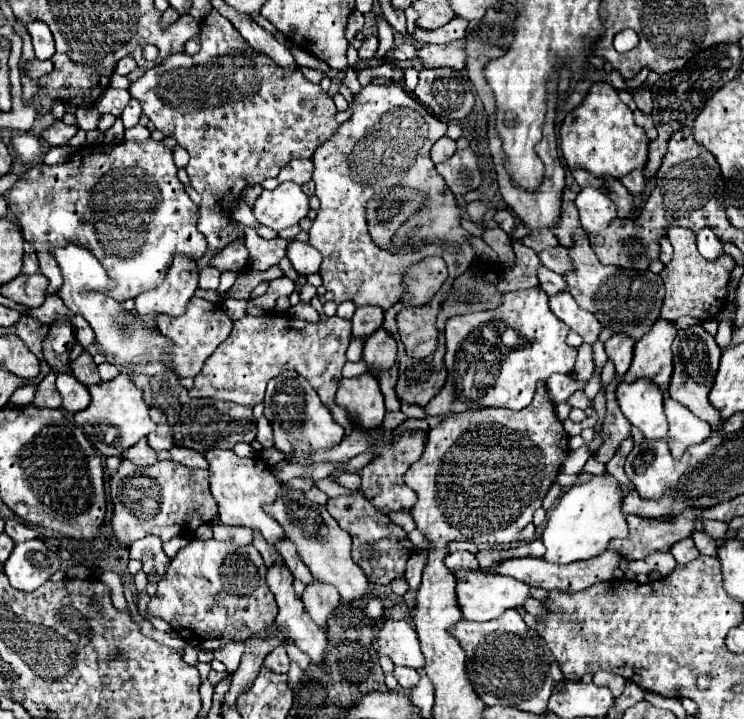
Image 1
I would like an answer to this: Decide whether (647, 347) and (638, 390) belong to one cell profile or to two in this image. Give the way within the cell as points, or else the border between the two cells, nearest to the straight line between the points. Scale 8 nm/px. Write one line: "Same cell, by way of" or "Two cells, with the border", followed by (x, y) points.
Two cells, with the border (623, 381), (626, 381), (627, 383), (633, 383), (633, 381), (648, 380), (648, 382), (657, 385), (657, 387), (662, 391), (662, 396), (664, 398)

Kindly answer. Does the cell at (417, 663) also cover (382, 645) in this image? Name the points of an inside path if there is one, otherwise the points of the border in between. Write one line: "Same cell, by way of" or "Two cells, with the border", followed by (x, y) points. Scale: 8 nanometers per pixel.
Same cell, by way of (399, 648)

